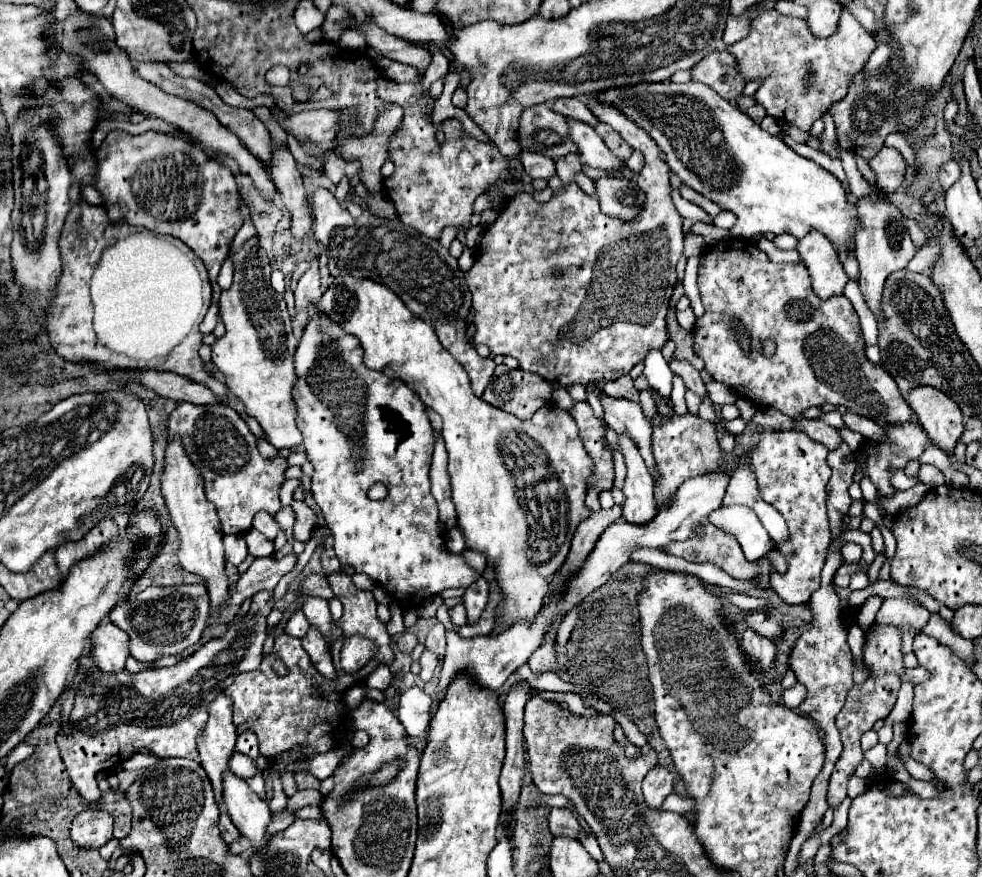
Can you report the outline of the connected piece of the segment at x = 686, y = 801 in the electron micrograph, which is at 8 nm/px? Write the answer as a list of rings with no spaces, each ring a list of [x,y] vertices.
[[[671,793],[665,801],[663,801],[663,811],[675,811],[675,813],[681,813],[681,815],[685,815],[685,813],[693,813],[693,809],[695,809],[695,805],[693,805],[695,801],[691,799],[691,797],[681,797],[681,795],[677,795],[677,793]]]

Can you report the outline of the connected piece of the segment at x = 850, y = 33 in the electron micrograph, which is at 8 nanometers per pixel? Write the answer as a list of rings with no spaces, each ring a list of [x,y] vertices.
[[[843,7],[839,31],[833,37],[813,37],[803,19],[787,19],[785,15],[771,11],[757,17],[751,33],[729,45],[727,51],[737,57],[739,73],[745,81],[763,79],[755,99],[767,109],[767,115],[809,131],[823,111],[845,97],[849,81],[865,67],[875,47],[877,43],[873,33],[865,31],[853,13]]]

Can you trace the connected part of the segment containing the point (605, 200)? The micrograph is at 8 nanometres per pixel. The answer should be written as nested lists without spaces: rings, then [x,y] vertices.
[[[601,177],[595,181],[597,199],[601,209],[609,217],[621,217],[631,221],[641,211],[645,195],[635,181],[625,181],[617,177]]]

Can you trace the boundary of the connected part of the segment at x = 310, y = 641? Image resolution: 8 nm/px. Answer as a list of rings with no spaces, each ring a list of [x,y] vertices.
[[[309,627],[307,635],[303,637],[303,649],[307,651],[307,655],[311,657],[315,669],[323,677],[335,677],[335,669],[333,669],[333,661],[331,661],[331,651],[329,651],[323,635],[315,627]]]

